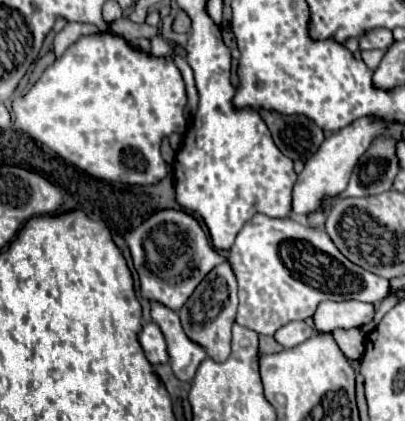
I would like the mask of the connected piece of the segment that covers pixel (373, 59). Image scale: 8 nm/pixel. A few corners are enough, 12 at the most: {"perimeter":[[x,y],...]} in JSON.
{"perimeter":[[365,50],[361,60],[369,70],[379,66],[385,50]]}

